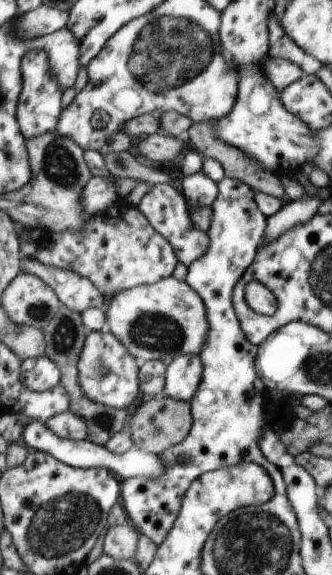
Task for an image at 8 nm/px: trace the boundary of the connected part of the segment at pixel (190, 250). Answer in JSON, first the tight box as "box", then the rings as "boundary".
{"box":[137,184,209,268],"boundary":[[[169,184],[149,186],[149,192],[139,200],[137,208],[141,210],[141,214],[145,214],[147,222],[153,226],[153,230],[157,230],[173,246],[177,260],[183,262],[187,268],[189,268],[191,262],[195,262],[199,256],[203,256],[207,252],[207,246],[209,246],[207,232],[199,230],[191,222],[191,218],[189,218],[189,204],[187,204],[185,196],[175,190],[175,186],[169,186]]]}

